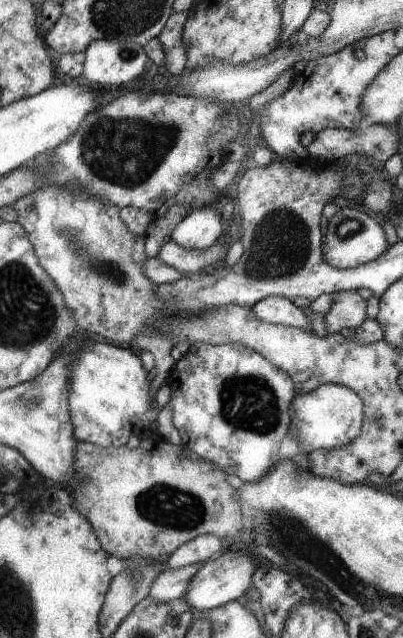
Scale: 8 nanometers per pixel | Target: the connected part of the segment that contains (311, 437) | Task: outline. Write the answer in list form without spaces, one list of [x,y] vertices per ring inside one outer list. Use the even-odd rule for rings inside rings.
[[[327,383],[314,391],[299,393],[292,402],[292,428],[290,434],[298,444],[299,452],[291,458],[303,473],[310,472],[308,457],[313,451],[344,450],[349,443],[355,442],[362,434],[365,421],[364,400],[348,386]]]

